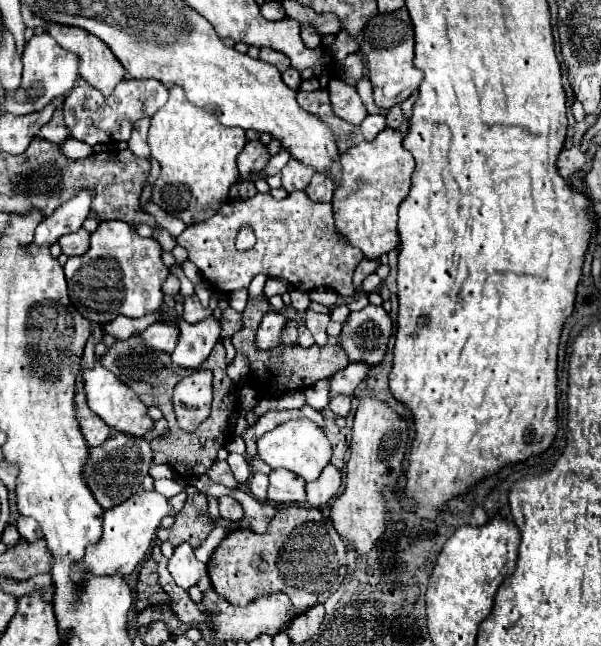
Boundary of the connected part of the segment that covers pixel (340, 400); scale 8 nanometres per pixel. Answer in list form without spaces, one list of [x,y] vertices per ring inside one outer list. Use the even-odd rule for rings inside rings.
[[[336,396],[330,400],[330,410],[336,414],[336,416],[348,416],[350,414],[350,398],[348,396]]]

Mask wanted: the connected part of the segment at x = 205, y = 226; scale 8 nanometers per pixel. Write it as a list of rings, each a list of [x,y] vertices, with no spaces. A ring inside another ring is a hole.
[[[292,192],[284,200],[274,200],[270,194],[256,194],[248,200],[226,202],[212,218],[188,226],[178,236],[178,244],[188,250],[188,258],[202,270],[202,276],[222,292],[248,288],[256,274],[266,274],[270,278],[282,278],[302,292],[326,286],[348,298],[358,292],[352,284],[352,274],[364,258],[362,250],[350,246],[336,230],[332,204],[312,202],[304,192]],[[240,226],[252,226],[258,238],[254,248],[246,252],[238,252],[234,246]]]

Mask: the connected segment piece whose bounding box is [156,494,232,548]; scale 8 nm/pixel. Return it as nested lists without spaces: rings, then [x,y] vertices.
[[[194,494],[186,498],[184,508],[176,514],[174,524],[170,528],[158,528],[156,536],[158,540],[168,540],[172,546],[178,546],[180,542],[188,542],[192,548],[198,548],[206,536],[214,530],[214,526],[224,526],[226,530],[232,530],[232,522],[228,520],[216,520],[216,524],[210,524],[206,514],[206,494]]]

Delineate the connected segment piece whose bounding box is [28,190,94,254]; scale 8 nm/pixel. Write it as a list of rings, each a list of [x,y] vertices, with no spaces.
[[[80,190],[70,202],[58,206],[56,212],[36,228],[34,244],[30,244],[28,250],[36,254],[36,250],[42,244],[54,244],[60,236],[78,230],[82,222],[88,218],[92,198],[94,198],[94,190]]]

